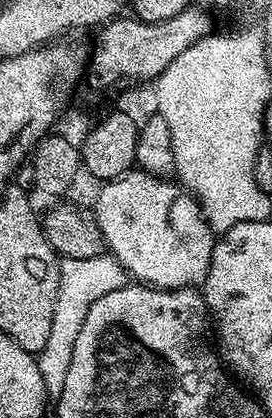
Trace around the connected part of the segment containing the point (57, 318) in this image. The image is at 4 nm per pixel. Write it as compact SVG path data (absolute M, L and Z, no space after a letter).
M109 253L84 260L63 258L61 264L60 289L56 293L56 309L52 313L48 345L44 345L44 349L36 355L40 377L44 377L44 389L47 396L54 401L60 397L60 393L64 393L68 365L72 365L72 349L76 349L76 336L80 333L80 325L84 325L84 317L88 317L88 309L92 309L92 305L97 299L104 297L104 293L112 293L128 283L128 273Z

